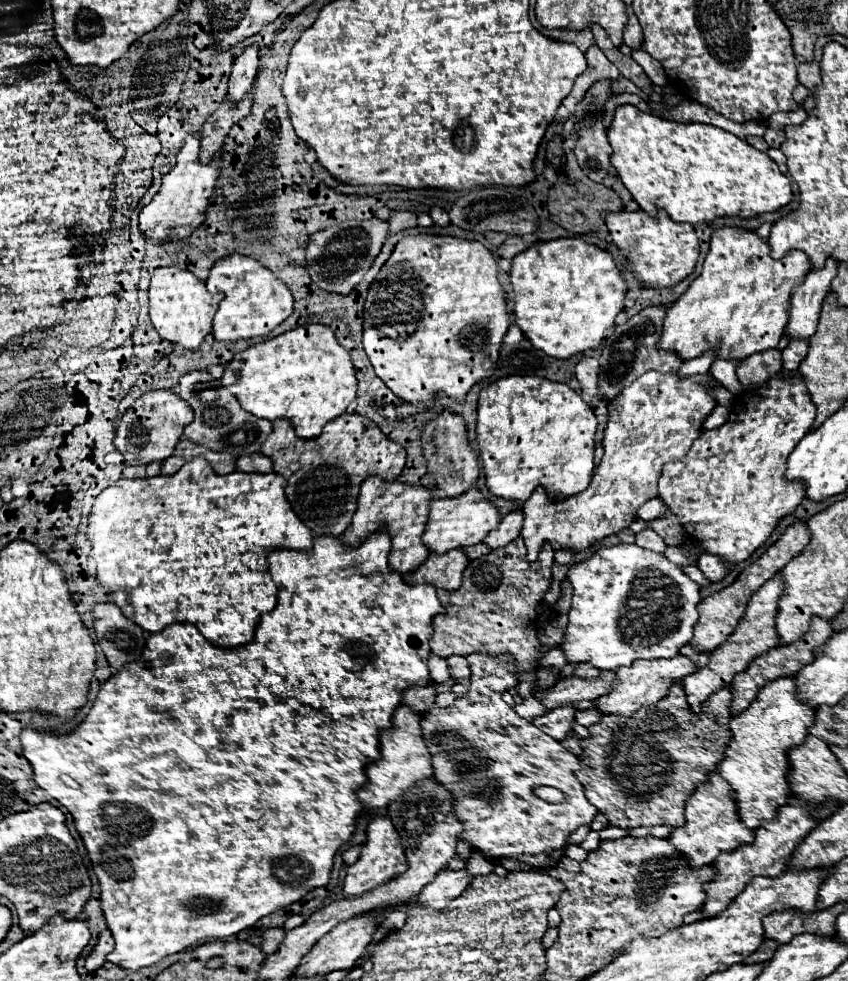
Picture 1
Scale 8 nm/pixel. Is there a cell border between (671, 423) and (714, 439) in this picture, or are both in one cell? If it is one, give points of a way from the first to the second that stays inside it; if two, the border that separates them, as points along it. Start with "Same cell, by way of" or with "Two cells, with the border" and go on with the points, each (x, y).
Two cells, with the border (657, 496), (658, 481), (662, 474), (663, 466), (667, 462), (683, 459), (684, 455), (687, 455), (687, 452), (691, 449), (693, 442), (704, 431)

